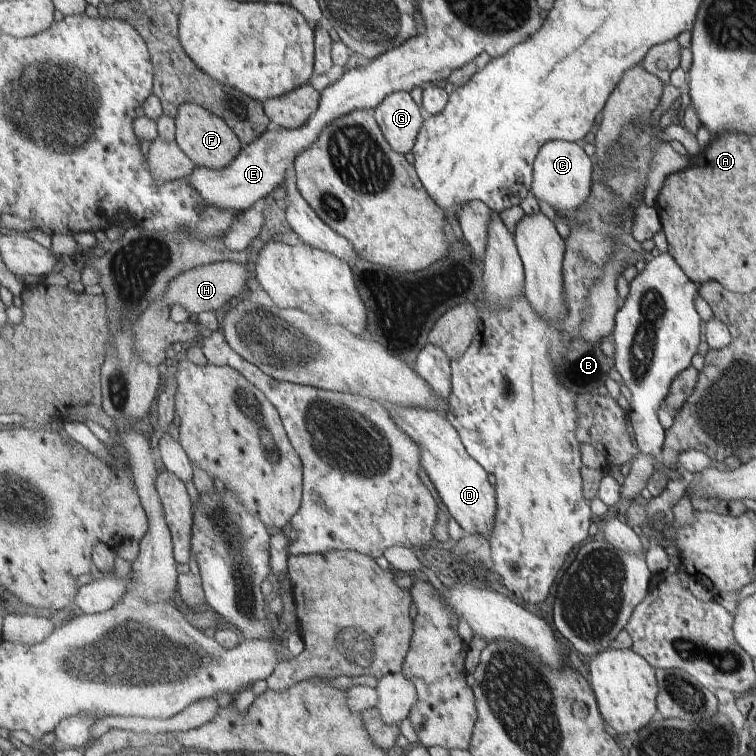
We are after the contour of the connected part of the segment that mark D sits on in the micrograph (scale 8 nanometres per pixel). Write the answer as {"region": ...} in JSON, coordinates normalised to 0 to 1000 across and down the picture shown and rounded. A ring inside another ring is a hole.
{"region":[[[513,537],[522,558],[550,582],[558,598],[558,616],[567,626],[583,659],[615,708],[634,706],[649,717],[659,664],[656,643],[647,638],[647,623],[620,601],[608,571],[591,550],[570,541]]]}

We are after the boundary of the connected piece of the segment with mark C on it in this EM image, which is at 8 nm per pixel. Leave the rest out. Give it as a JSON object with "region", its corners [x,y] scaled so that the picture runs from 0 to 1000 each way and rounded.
{"region":[[[743,185],[725,188],[709,209],[704,254],[709,262],[721,266],[734,279],[761,279],[771,274],[783,257],[786,213],[786,208],[771,198],[769,189]]]}

